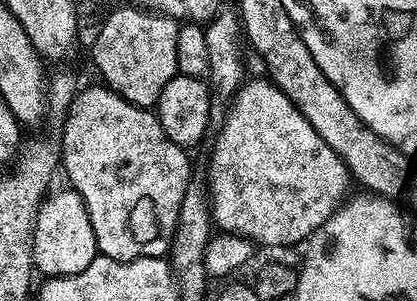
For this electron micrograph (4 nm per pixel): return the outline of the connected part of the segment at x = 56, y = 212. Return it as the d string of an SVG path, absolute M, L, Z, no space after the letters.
M64 188L54 194L48 193L39 203L31 239L31 261L34 269L43 276L62 276L85 272L97 256L95 233L89 220L87 206L76 190Z

